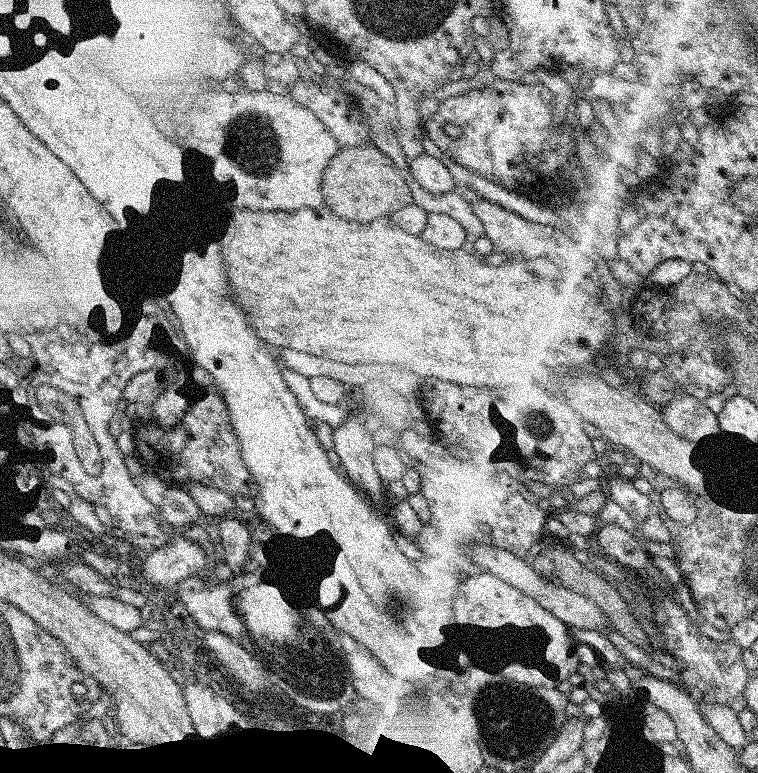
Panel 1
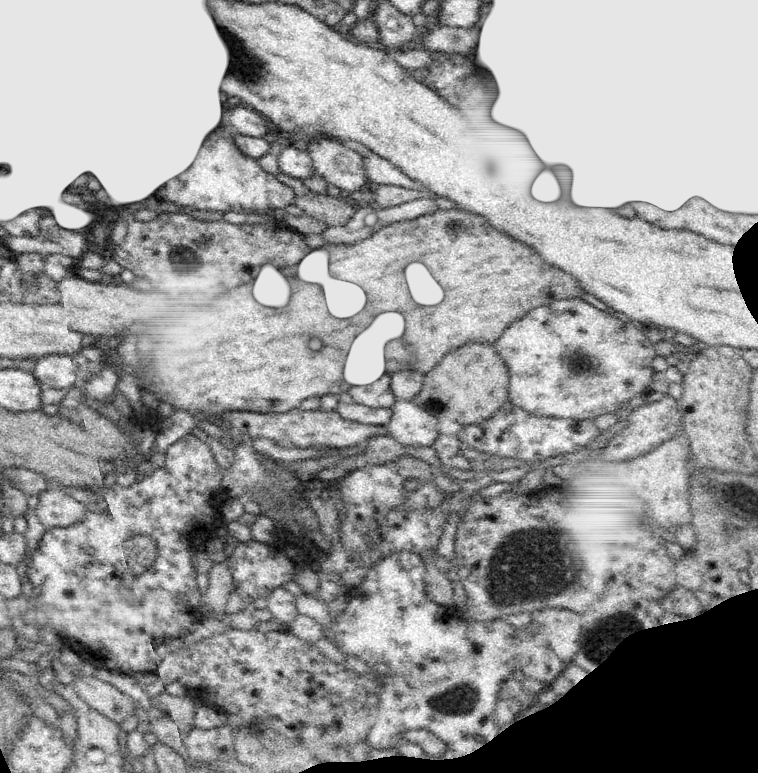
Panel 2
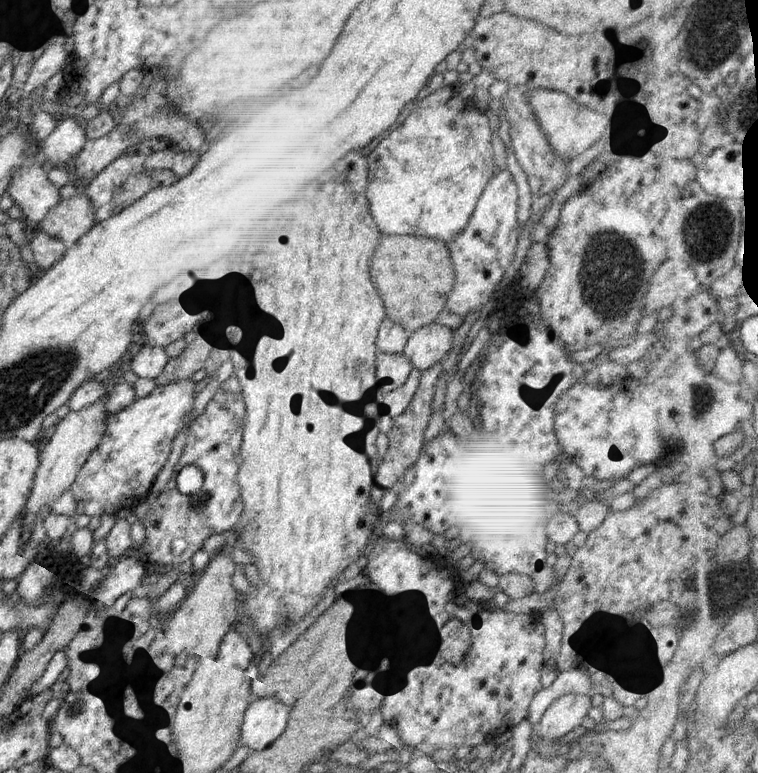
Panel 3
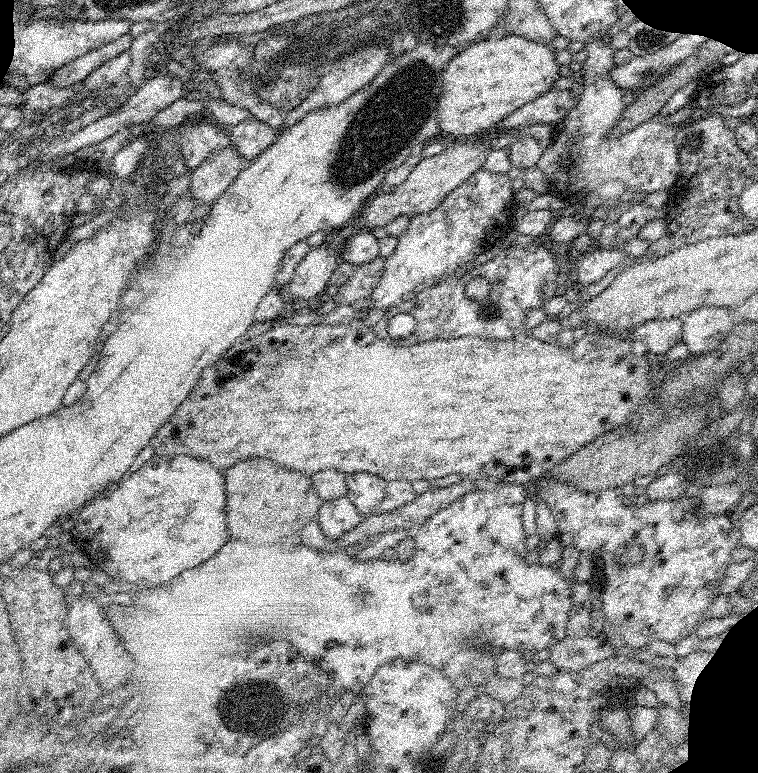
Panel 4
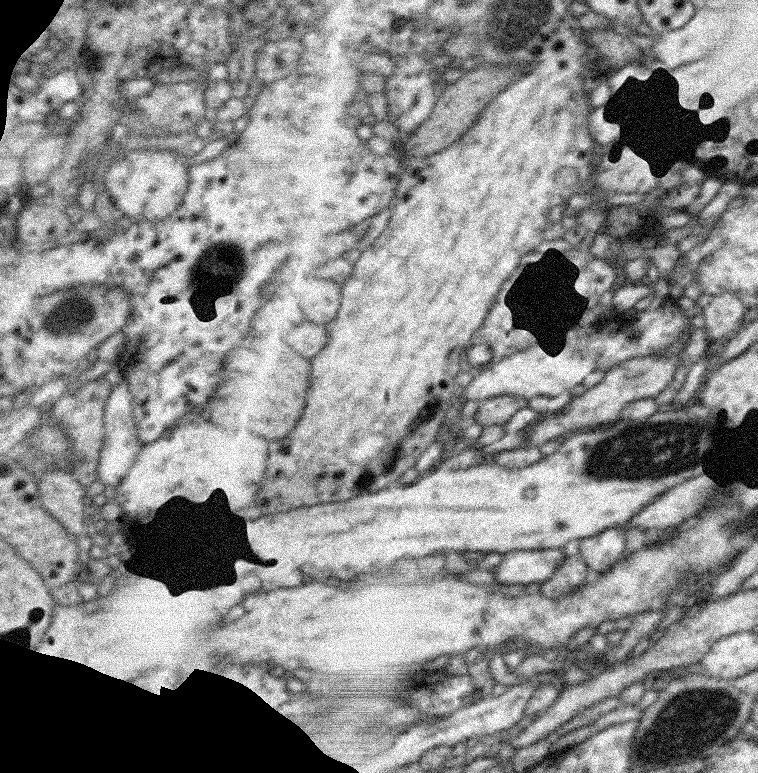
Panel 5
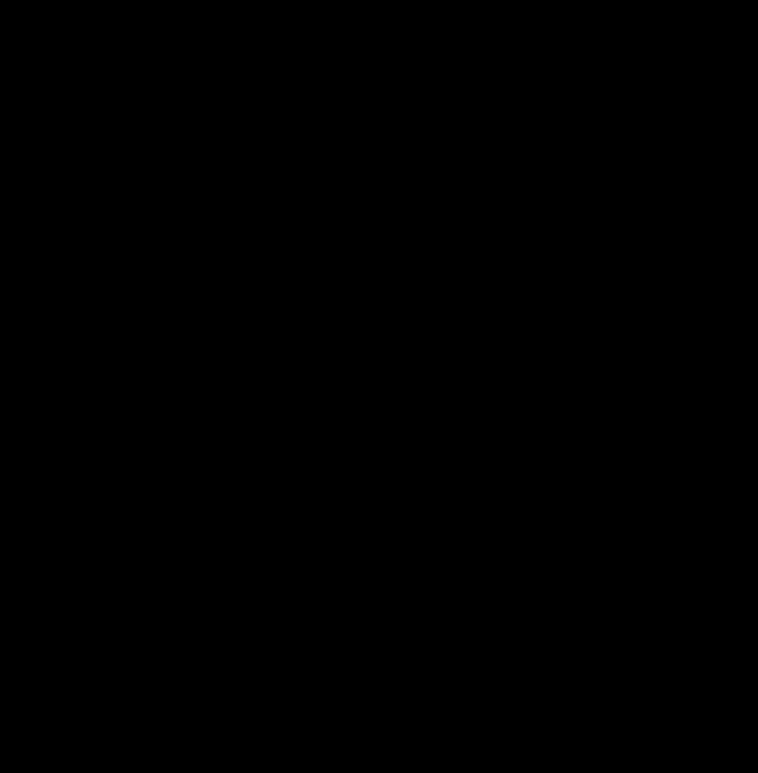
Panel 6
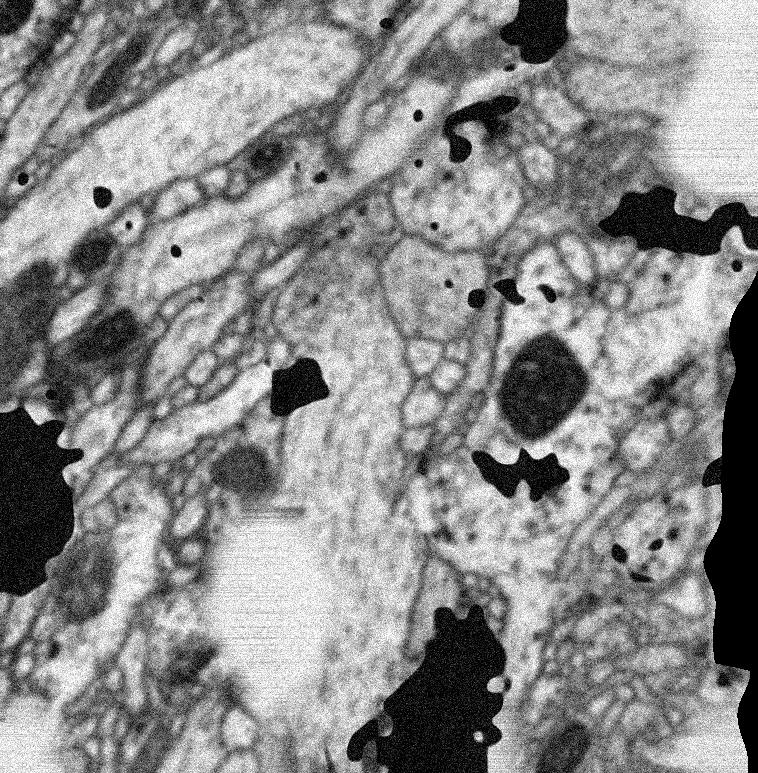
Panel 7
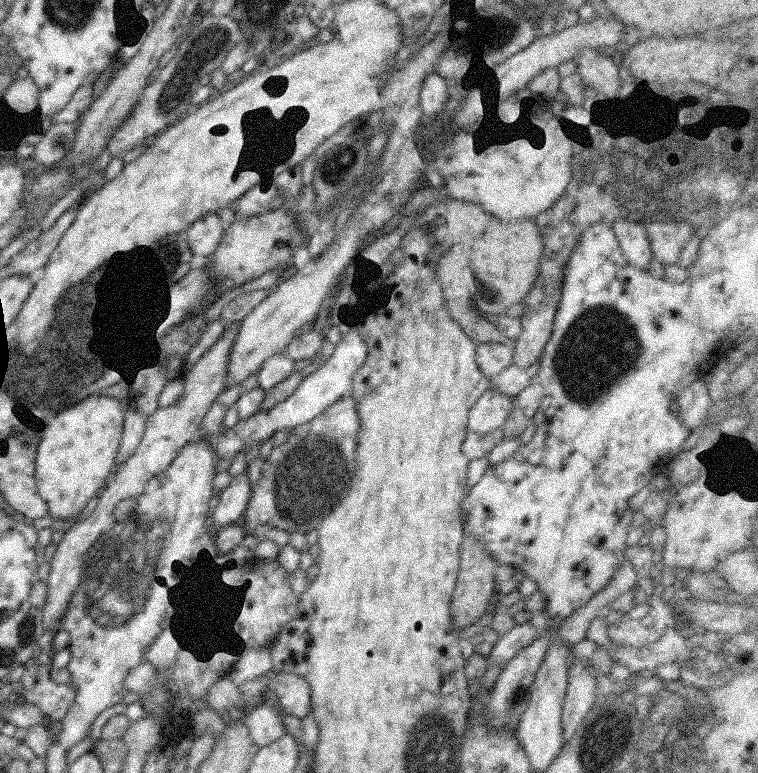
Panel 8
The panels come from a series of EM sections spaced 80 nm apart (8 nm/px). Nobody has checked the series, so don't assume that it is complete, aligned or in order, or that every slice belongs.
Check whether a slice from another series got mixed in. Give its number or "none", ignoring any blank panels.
none

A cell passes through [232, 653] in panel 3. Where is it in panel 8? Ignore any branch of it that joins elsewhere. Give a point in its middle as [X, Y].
[293, 692]

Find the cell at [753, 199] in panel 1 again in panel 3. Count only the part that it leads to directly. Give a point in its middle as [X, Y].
[455, 642]

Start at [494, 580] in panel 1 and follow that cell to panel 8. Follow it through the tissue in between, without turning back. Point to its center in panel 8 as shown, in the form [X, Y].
[77, 451]

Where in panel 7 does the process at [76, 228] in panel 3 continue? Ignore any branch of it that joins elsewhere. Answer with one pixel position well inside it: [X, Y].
[171, 202]

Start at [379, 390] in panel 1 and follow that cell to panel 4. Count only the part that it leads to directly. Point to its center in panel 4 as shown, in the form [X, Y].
[362, 284]

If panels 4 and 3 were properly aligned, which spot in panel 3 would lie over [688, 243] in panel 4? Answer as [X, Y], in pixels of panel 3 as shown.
[176, 706]

